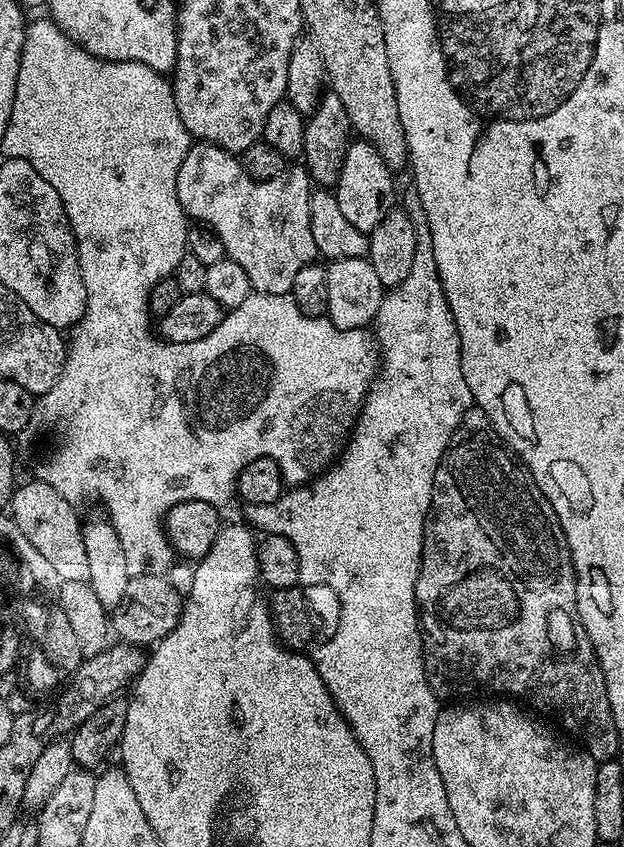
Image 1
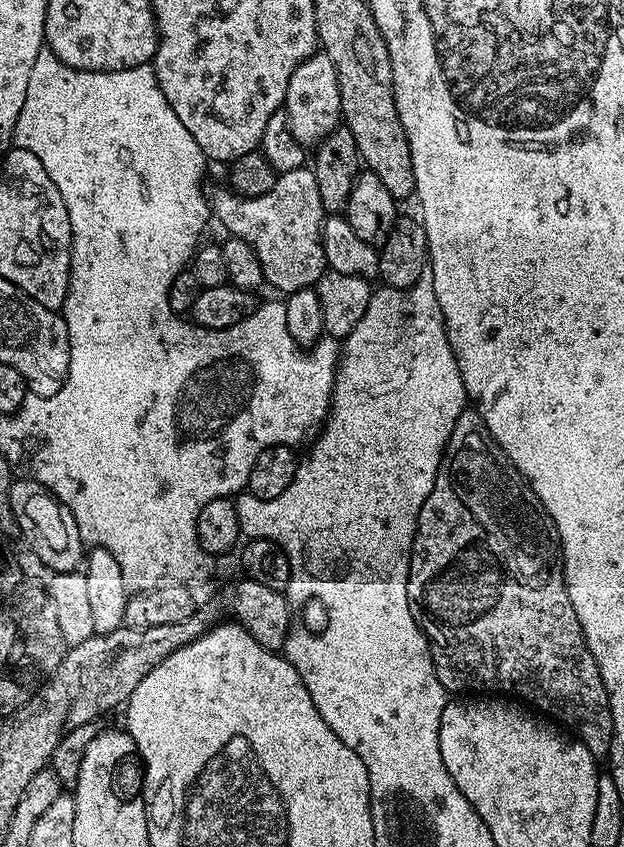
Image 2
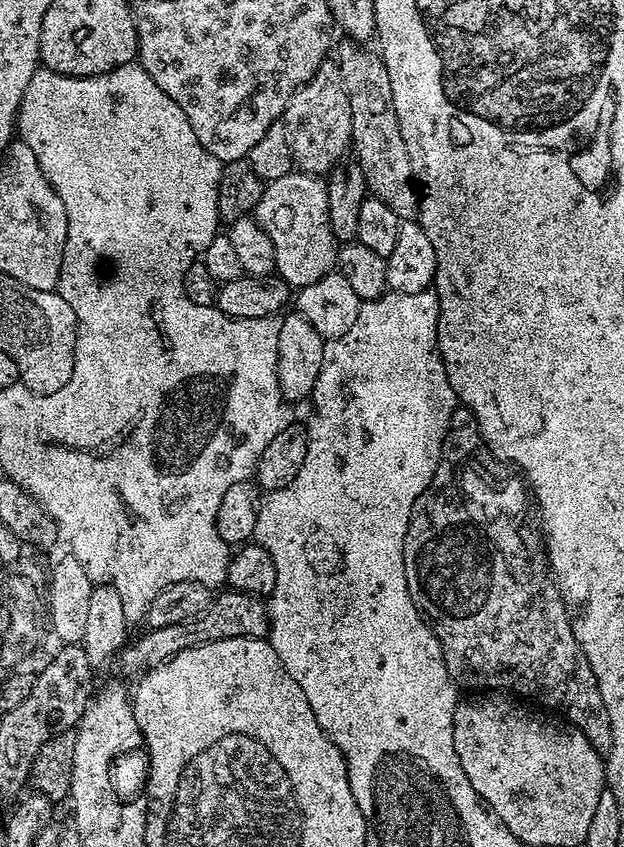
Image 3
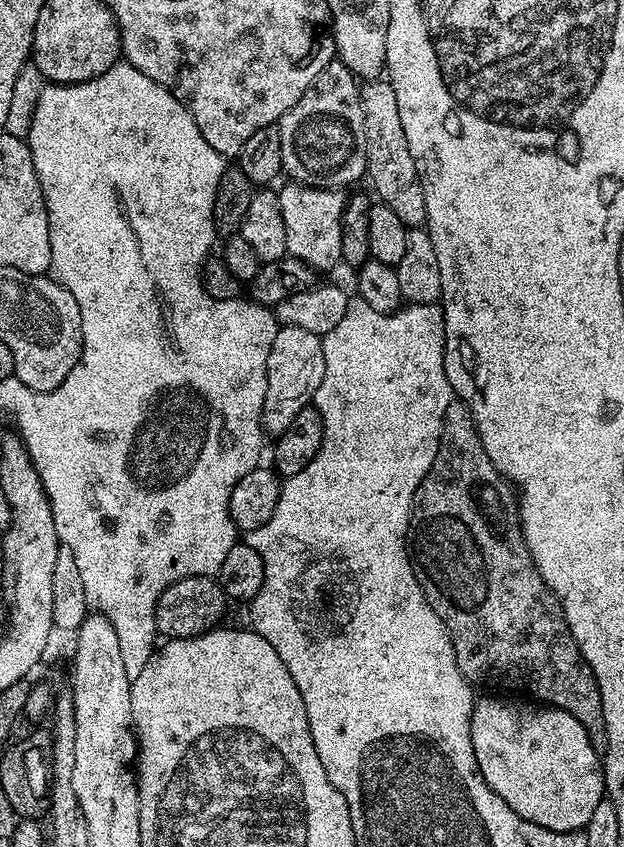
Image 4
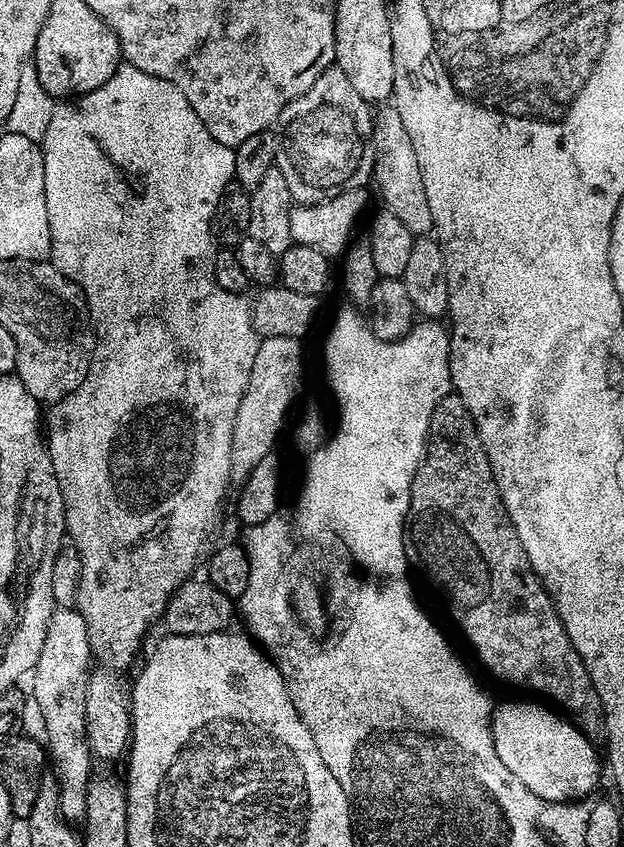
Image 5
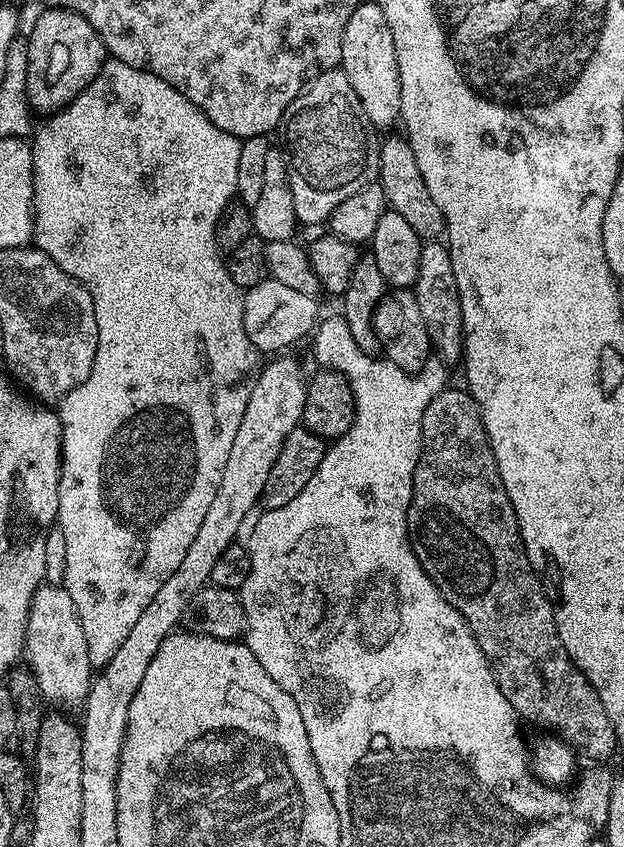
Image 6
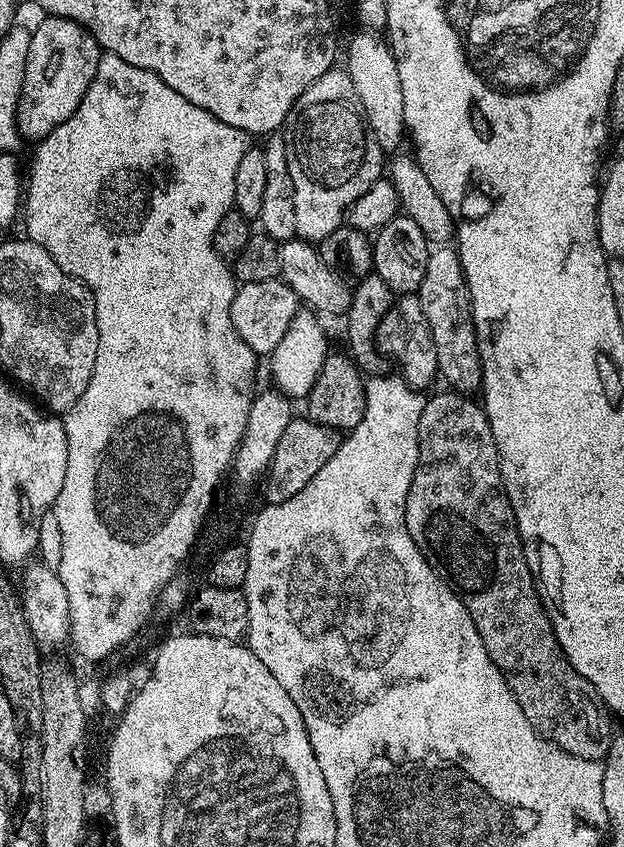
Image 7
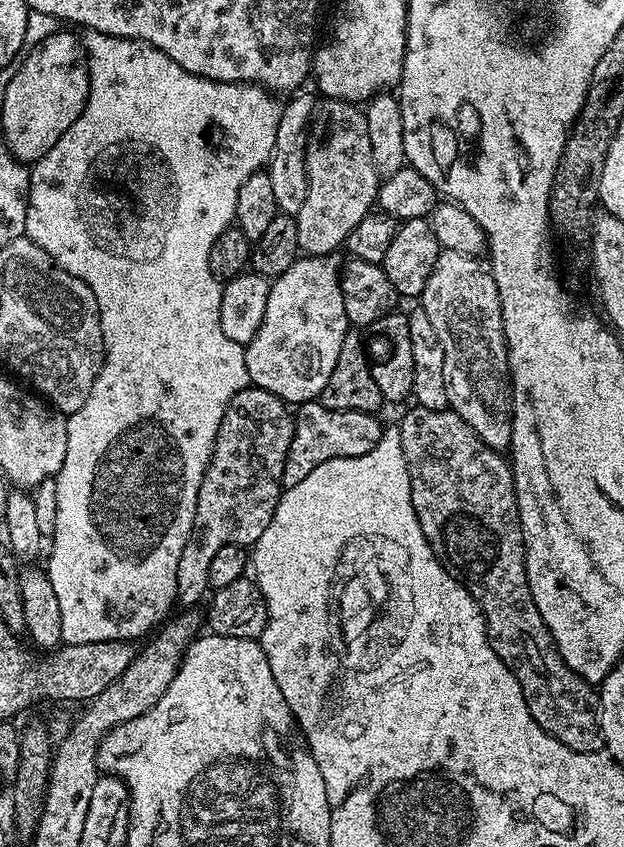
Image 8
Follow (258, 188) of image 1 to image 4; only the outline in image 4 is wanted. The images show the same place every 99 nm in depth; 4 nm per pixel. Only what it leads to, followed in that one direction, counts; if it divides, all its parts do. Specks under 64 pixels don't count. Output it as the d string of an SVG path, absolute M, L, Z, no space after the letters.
M295 182L285 183L284 189L279 189L280 209L282 210L282 226L286 226L287 255L306 262L317 273L323 274L327 268L341 263L342 254L342 222L344 221L344 209L346 196L339 188L310 188L307 184Z

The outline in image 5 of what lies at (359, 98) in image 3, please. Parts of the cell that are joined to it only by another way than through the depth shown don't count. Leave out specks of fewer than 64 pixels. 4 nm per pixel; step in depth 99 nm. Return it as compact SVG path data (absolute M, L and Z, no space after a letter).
M384 106L381 112L375 113L372 122L372 149L374 150L374 166L372 174L374 185L384 199L383 207L390 214L395 214L406 225L406 230L412 232L413 237L424 238L433 231L430 206L426 202L426 186L422 186L422 170L418 166L418 154L414 154L414 142L410 142L410 133L406 130L406 122L402 122L402 114L394 106Z

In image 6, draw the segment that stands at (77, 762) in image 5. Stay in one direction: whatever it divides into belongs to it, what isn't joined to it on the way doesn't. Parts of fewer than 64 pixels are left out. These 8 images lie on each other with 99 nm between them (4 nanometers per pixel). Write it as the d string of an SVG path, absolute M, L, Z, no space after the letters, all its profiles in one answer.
M42 586L34 594L28 619L26 662L36 679L36 690L45 701L57 704L57 709L79 709L88 696L94 669L86 646L86 634L82 634L82 622L74 606L74 598L63 586Z

